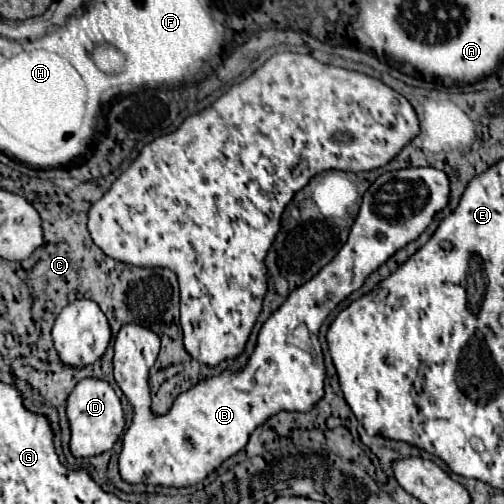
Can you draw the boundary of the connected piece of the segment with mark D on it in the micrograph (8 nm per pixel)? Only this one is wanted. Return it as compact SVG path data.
M94 377L82 379L68 397L66 413L72 429L70 451L74 457L92 457L110 451L112 445L118 441L120 433L124 431L122 403L108 381L100 381Z

